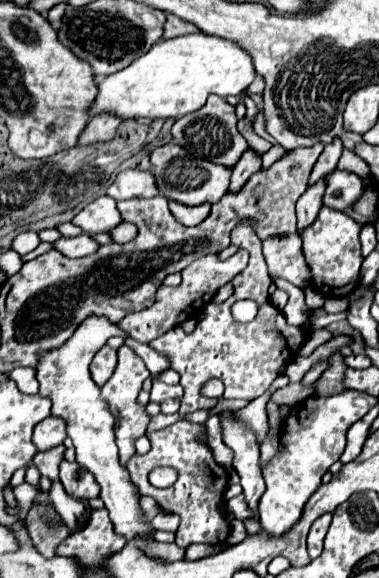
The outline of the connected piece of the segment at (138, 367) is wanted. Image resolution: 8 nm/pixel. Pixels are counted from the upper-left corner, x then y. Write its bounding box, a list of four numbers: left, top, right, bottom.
[100,346,150,466]

